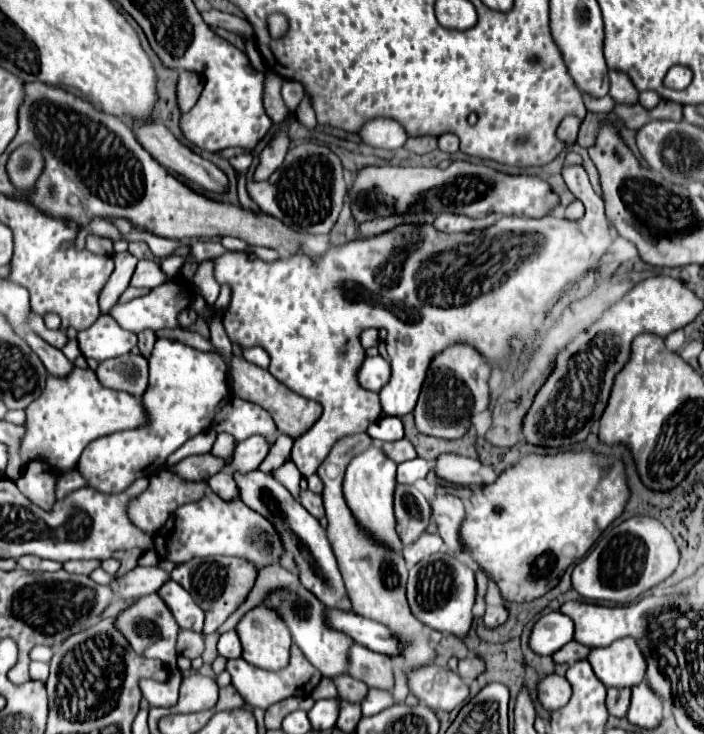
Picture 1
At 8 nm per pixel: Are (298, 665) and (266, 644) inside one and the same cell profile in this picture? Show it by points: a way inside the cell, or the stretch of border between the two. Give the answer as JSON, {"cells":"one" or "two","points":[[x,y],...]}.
{"cells":"two","points":[[241,658],[244,658],[248,663],[256,667],[261,667],[268,671],[280,670],[288,664],[291,644],[293,644]]}

